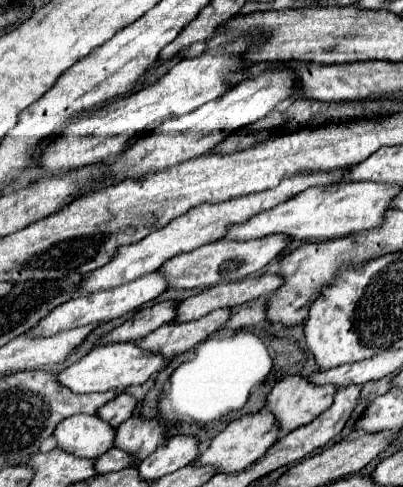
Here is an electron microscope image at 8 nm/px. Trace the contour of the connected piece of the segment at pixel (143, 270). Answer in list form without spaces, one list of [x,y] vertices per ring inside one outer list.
[[[346,168],[330,170],[330,172],[322,172],[322,170],[302,172],[302,174],[296,174],[292,178],[284,178],[276,188],[270,188],[270,190],[262,190],[262,192],[254,192],[254,194],[246,194],[246,196],[236,196],[236,198],[230,198],[230,200],[218,202],[218,204],[200,204],[200,206],[188,210],[186,214],[178,216],[174,222],[170,222],[162,230],[156,230],[154,234],[150,234],[150,238],[136,242],[134,246],[122,246],[122,250],[118,250],[118,254],[106,266],[94,270],[92,274],[86,274],[84,280],[80,282],[78,290],[80,292],[108,290],[110,286],[120,286],[120,284],[132,282],[132,280],[140,278],[142,274],[148,274],[150,270],[158,270],[166,260],[170,260],[182,252],[192,252],[204,244],[220,240],[228,232],[230,226],[244,224],[254,214],[260,214],[262,210],[270,210],[270,208],[278,206],[280,202],[286,202],[286,198],[294,198],[296,194],[304,192],[310,186],[328,186],[328,184],[338,182],[346,172],[348,172]]]

